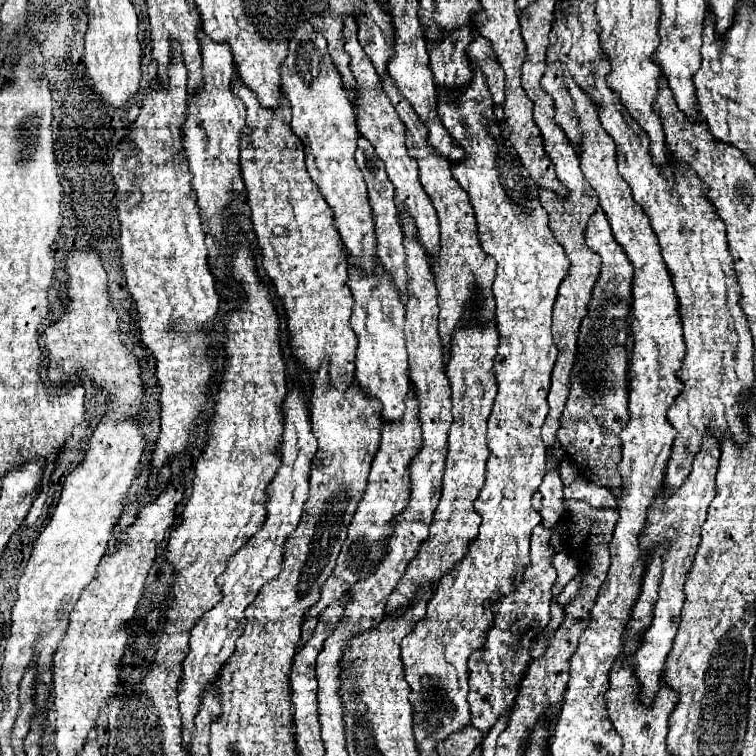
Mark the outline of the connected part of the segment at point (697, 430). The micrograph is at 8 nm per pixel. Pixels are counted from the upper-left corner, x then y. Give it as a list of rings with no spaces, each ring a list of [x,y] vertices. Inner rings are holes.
[[[600,52],[600,64],[596,68],[596,90],[600,92],[600,122],[604,130],[614,138],[616,150],[618,150],[618,170],[622,178],[630,184],[634,200],[642,206],[644,214],[650,218],[650,226],[658,236],[660,248],[662,248],[662,258],[672,274],[672,282],[676,288],[676,296],[680,300],[680,316],[684,324],[684,342],[686,342],[686,354],[682,358],[682,366],[676,372],[676,376],[682,380],[684,390],[682,394],[674,400],[674,404],[668,410],[668,422],[678,430],[678,436],[672,446],[672,456],[668,460],[668,472],[666,472],[666,482],[668,490],[676,490],[682,486],[684,478],[690,474],[692,468],[692,458],[696,456],[700,448],[700,440],[704,436],[704,430],[710,426],[716,436],[722,436],[730,432],[732,436],[742,436],[742,424],[738,424],[738,412],[742,412],[742,404],[746,404],[746,388],[754,384],[754,364],[752,364],[752,340],[750,340],[750,330],[746,324],[746,316],[738,304],[740,300],[740,288],[734,276],[732,268],[732,256],[728,252],[726,244],[726,228],[718,216],[714,216],[714,208],[710,208],[708,200],[700,194],[704,188],[702,184],[696,184],[698,178],[694,178],[694,172],[686,168],[684,164],[676,164],[670,160],[676,176],[676,184],[670,186],[666,184],[664,176],[658,172],[658,168],[650,160],[648,152],[648,140],[646,132],[638,126],[638,122],[626,112],[626,108],[620,104],[618,94],[612,92],[606,86],[606,74],[610,72],[610,62],[606,60],[604,52]]]

